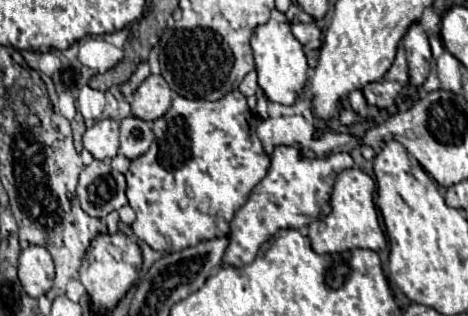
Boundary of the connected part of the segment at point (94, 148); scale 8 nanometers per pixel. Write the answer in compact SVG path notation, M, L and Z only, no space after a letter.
M105 118L89 126L83 134L83 146L97 160L109 160L119 150L119 122Z

